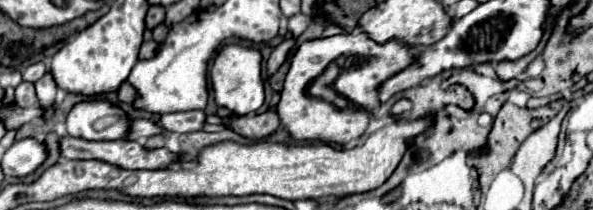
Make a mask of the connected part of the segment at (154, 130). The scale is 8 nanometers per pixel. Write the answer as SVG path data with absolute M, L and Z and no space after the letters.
M139 119L131 123L131 133L127 139L139 139L139 137L151 137L151 135L159 135L165 133L165 129L151 119Z

